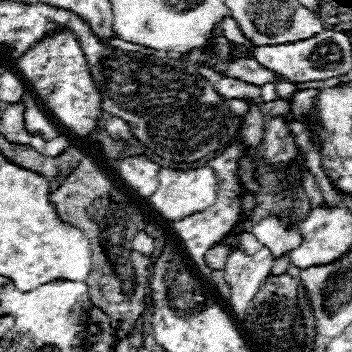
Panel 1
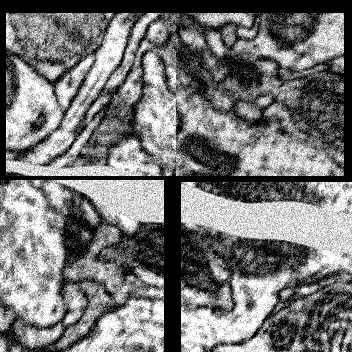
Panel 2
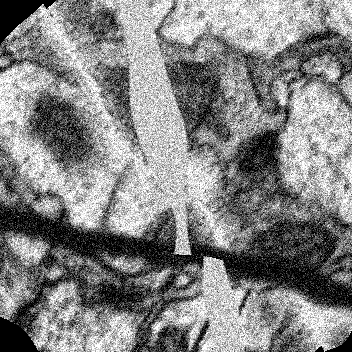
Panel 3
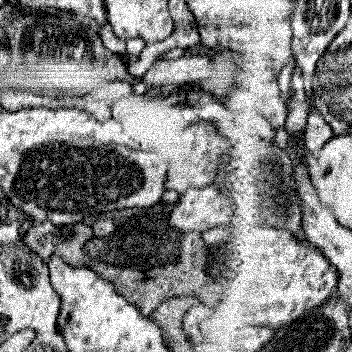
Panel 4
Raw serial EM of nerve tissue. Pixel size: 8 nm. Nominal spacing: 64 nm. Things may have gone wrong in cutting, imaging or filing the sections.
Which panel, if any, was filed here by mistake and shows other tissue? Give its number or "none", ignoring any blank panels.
none

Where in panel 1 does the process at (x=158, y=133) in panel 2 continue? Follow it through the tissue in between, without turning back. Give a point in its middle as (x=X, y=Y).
(x=180, y=192)

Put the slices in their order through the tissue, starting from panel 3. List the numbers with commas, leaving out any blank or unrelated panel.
3, 1, 4, 2

